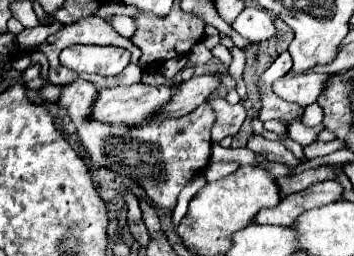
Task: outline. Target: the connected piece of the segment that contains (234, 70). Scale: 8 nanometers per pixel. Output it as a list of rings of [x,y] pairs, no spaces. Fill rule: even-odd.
[[[219,33],[221,44],[224,44],[230,51],[232,62],[229,66],[229,73],[236,82],[236,91],[242,99],[247,98],[246,86],[243,81],[243,72],[246,64],[246,56],[244,52],[235,46],[229,37],[223,33]]]

